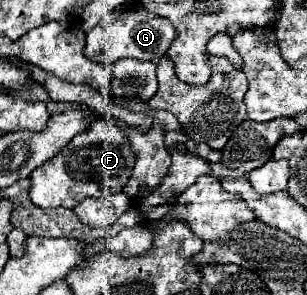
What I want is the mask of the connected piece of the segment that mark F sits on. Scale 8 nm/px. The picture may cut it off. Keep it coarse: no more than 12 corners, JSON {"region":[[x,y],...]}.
{"region":[[102,117],[30,175],[42,209],[122,191],[134,153]]}

